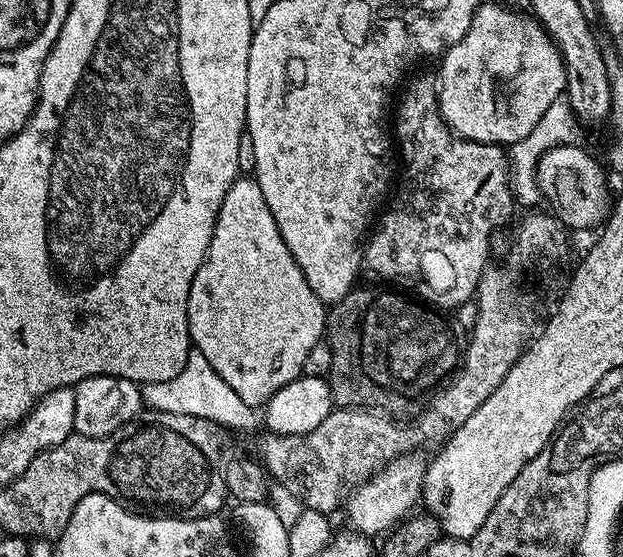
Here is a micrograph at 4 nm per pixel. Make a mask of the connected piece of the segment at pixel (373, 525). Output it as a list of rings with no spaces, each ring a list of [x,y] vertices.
[[[409,454],[399,456],[394,462],[386,465],[377,476],[371,476],[369,480],[356,489],[346,501],[348,508],[348,520],[353,529],[376,538],[379,532],[387,533],[395,529],[413,511],[415,504],[419,505],[424,490],[425,461],[419,460],[419,455]]]

